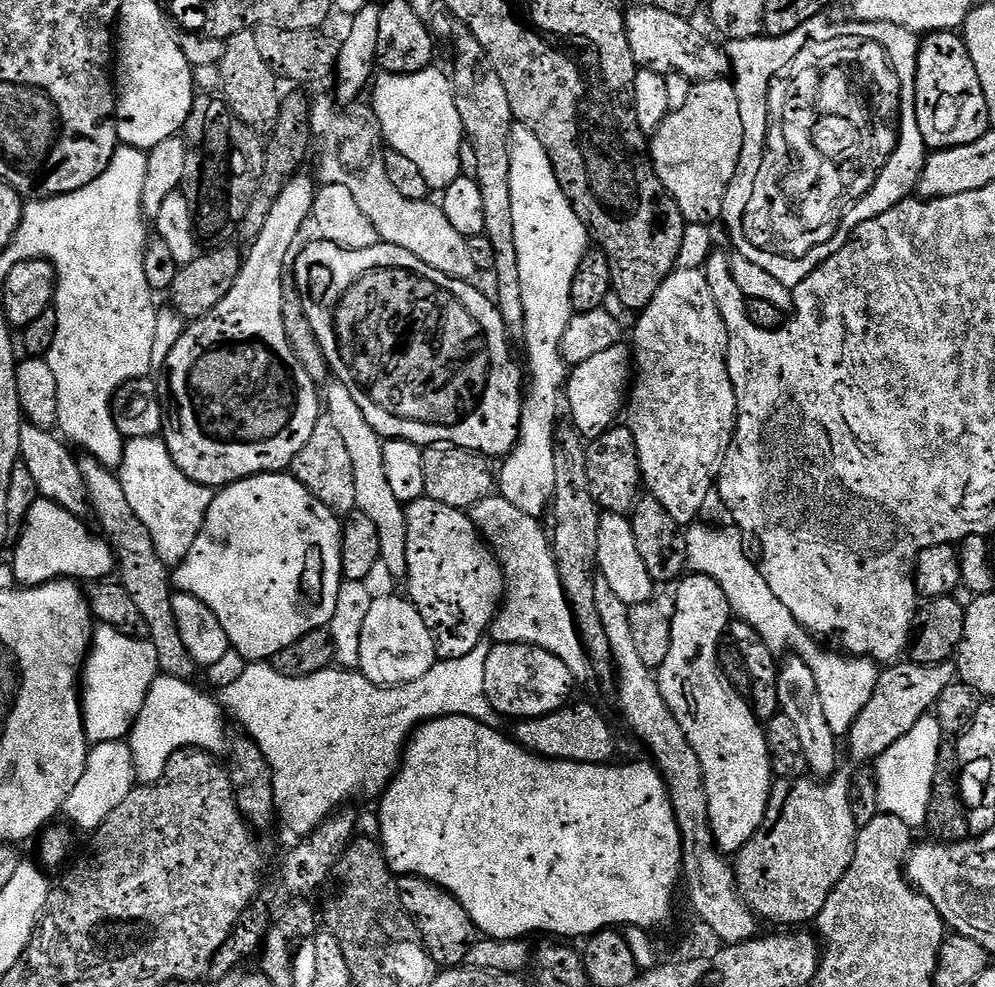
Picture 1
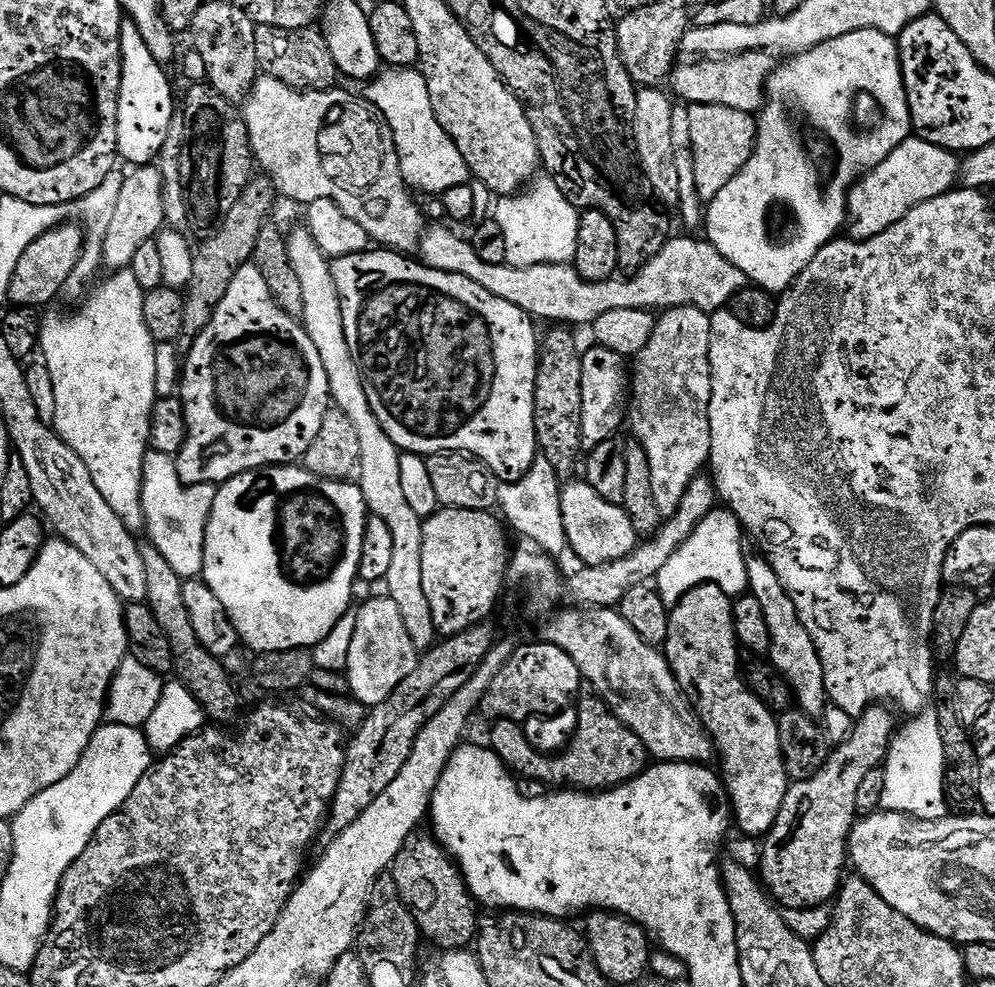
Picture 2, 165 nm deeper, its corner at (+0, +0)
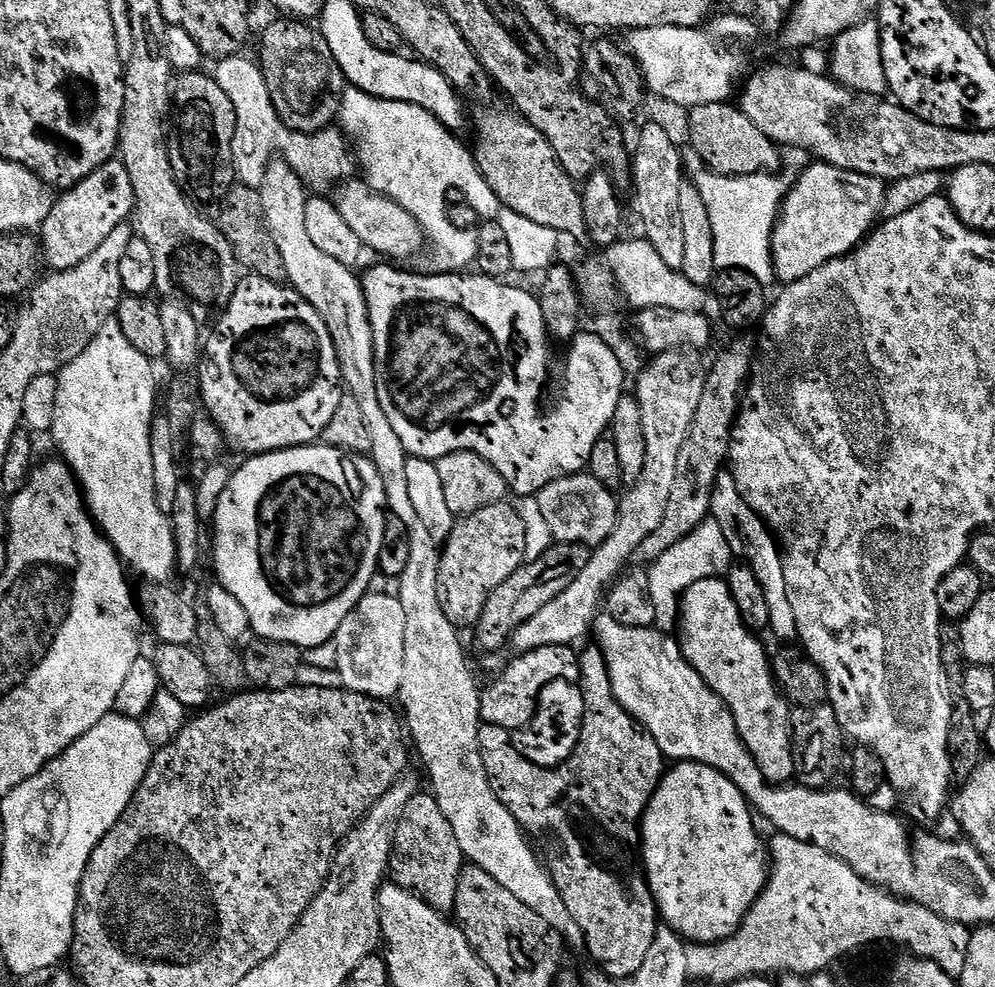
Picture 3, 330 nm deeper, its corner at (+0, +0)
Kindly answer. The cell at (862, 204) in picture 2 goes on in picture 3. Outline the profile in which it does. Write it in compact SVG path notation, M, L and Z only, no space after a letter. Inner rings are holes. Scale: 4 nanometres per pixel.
M819 162L809 163L797 176L800 177L796 184L794 180L780 205L780 215L776 217L776 227L772 230L772 271L775 279L781 280L781 285L784 286L806 278L806 274L818 270L818 266L826 262L839 260L841 256L855 252L877 227L884 211L886 184L883 180L844 172L841 168Z

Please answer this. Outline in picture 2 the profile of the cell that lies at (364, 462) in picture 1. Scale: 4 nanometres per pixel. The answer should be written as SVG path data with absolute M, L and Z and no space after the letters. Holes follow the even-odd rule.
M296 226L287 233L290 262L293 263L294 271L298 274L299 284L302 285L303 303L305 306L305 316L303 318L306 334L310 334L310 342L314 342L314 347L318 350L318 355L322 358L322 366L326 369L326 378L330 382L330 400L335 407L342 410L342 414L350 417L355 428L358 429L358 438L362 449L362 474L359 478L359 486L364 495L364 501L371 515L382 518L386 522L386 527L390 529L390 535L394 538L394 555L392 565L390 565L390 596L398 606L398 611L402 614L402 622L406 625L406 630L418 650L427 650L437 643L438 633L434 626L434 618L430 614L430 602L426 599L426 590L422 586L422 530L424 520L418 514L414 514L412 507L406 503L406 494L402 491L402 466L400 465L401 451L396 443L388 437L386 430L382 430L382 422L370 410L370 398L366 398L366 386L362 382L362 374L354 362L354 354L350 354L350 346L346 342L346 330L342 326L342 306L338 298L338 290L334 286L332 277L332 265L329 257L314 242L307 227Z

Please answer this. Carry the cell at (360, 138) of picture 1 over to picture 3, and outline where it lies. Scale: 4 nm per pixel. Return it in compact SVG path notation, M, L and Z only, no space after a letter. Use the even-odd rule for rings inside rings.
M244 54L228 56L219 61L215 68L215 82L232 103L236 115L232 138L232 167L235 179L241 185L259 189L264 169L268 167L274 154L292 167L294 174L298 174L298 178L304 183L305 189L312 194L331 193L334 186L347 181L353 175L354 156L343 131L336 126L309 133L292 132L288 129L274 110L272 99L266 90L264 73L260 71L255 59L247 60Z

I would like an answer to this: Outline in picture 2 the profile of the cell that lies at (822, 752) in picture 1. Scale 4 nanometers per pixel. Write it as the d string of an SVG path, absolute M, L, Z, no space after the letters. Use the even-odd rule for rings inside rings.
M749 555L748 562L748 592L762 606L762 614L766 614L766 626L770 629L770 659L772 665L784 675L786 682L792 688L794 704L801 712L810 717L823 717L825 708L830 701L826 690L826 678L822 674L822 658L818 658L818 650L810 638L810 630L802 626L802 618L798 618L798 610L794 602L790 602L790 594L778 574L769 566L763 555Z

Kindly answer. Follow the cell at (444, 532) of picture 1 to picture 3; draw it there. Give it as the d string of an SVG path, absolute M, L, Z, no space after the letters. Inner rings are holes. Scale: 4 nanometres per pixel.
M511 503L486 506L474 514L457 519L450 538L444 541L438 570L440 605L457 630L471 629L486 606L486 598L525 564L526 526Z

